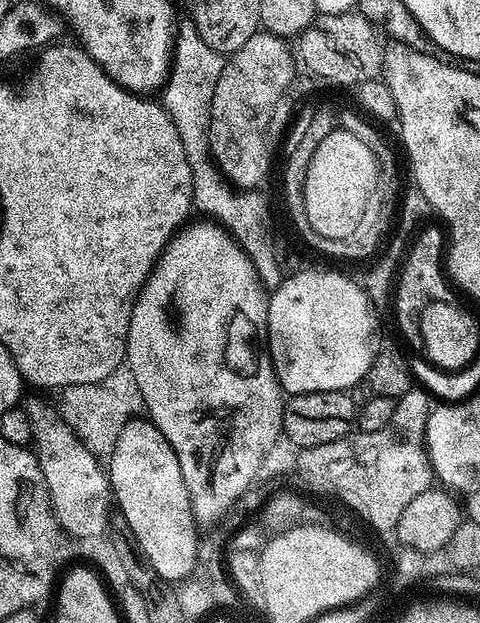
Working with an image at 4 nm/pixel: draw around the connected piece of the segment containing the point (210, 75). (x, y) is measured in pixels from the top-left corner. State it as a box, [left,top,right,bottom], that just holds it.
[162,22,265,235]

